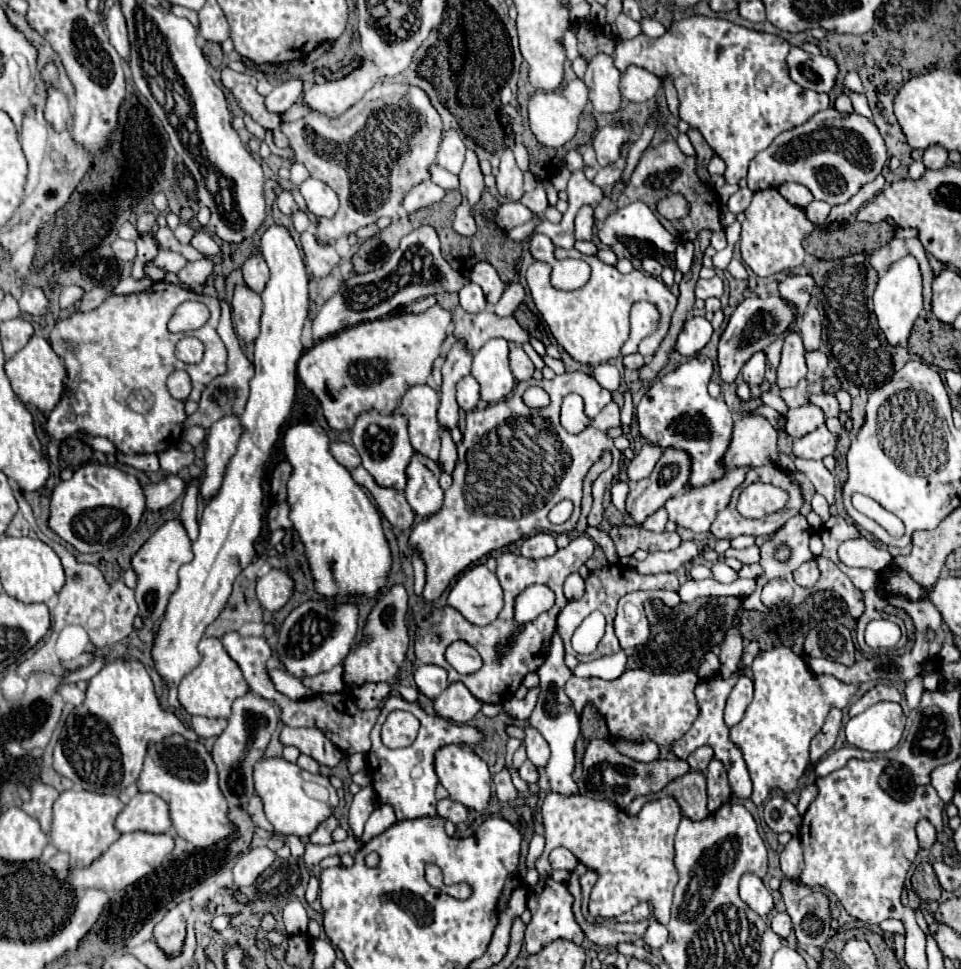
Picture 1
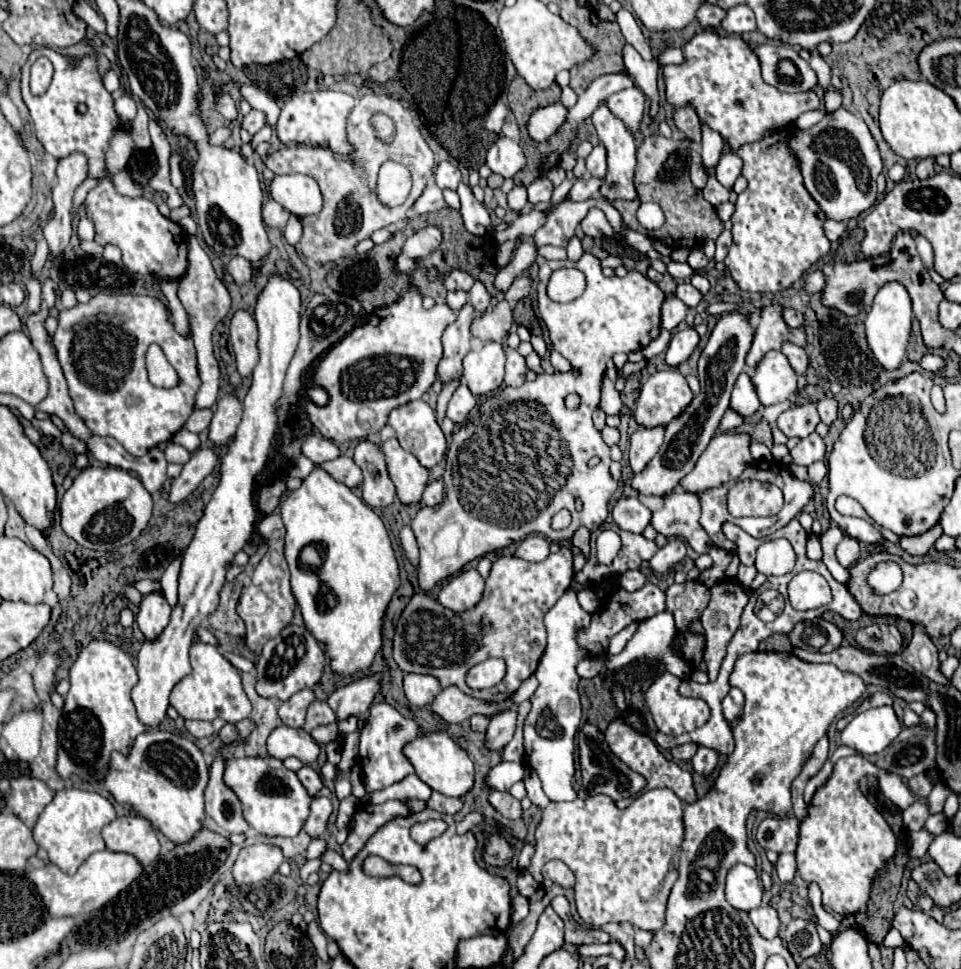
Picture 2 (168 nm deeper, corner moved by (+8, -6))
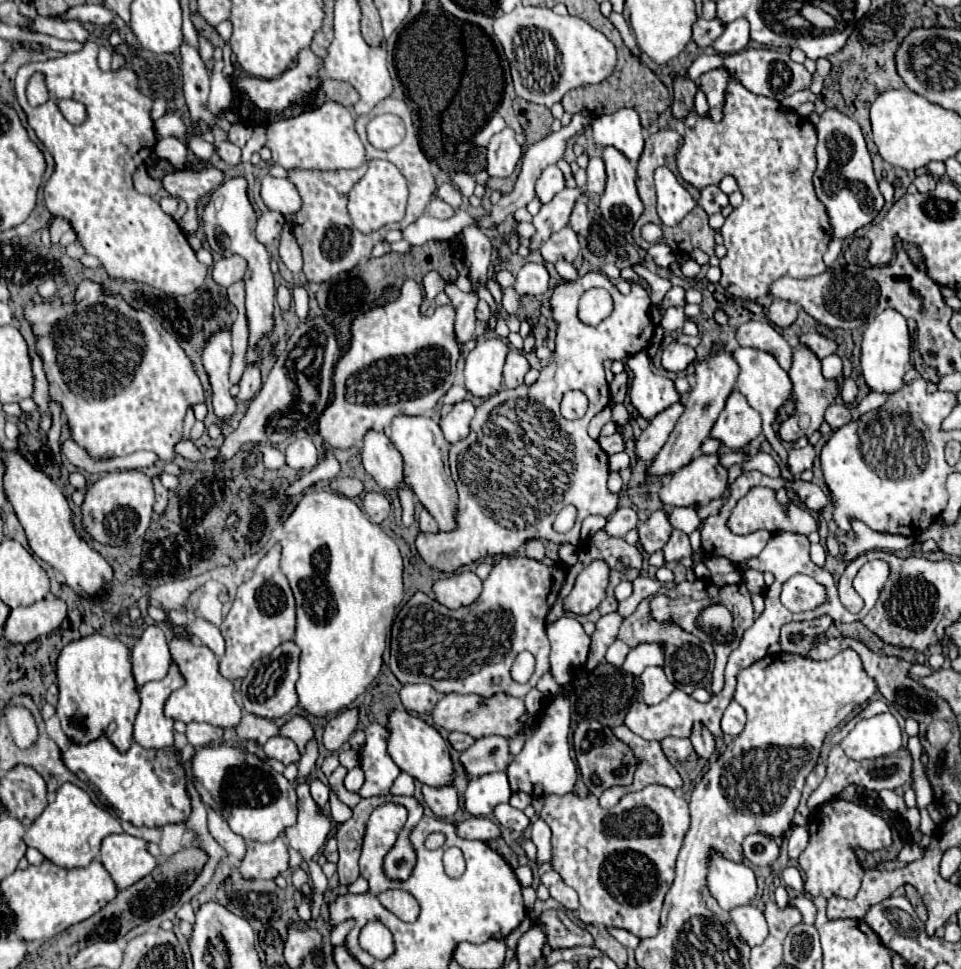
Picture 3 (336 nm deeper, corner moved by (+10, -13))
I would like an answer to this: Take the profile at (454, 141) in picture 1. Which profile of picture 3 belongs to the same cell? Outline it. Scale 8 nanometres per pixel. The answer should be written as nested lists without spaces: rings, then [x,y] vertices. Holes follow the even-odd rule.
[[[445,181],[445,183],[441,183],[437,187],[437,197],[447,201],[451,207],[459,207],[461,205],[461,191],[451,181]]]

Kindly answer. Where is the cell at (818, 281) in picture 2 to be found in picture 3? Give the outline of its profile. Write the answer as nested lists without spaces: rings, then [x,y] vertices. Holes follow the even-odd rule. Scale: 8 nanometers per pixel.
[[[775,299],[773,305],[769,307],[769,321],[775,323],[777,327],[785,329],[789,325],[793,325],[797,321],[797,315],[799,315],[799,307],[791,301],[783,301],[783,299]]]

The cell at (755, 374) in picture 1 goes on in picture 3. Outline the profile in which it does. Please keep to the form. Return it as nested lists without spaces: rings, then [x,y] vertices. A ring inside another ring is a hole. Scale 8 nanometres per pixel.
[[[733,391],[727,399],[725,411],[721,411],[717,423],[713,425],[711,437],[721,439],[731,449],[741,449],[759,433],[761,415],[757,415],[757,411],[749,407],[747,399],[739,391]]]

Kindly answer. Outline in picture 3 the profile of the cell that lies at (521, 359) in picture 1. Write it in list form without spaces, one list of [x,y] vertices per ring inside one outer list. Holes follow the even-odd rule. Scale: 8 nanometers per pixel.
[[[511,349],[505,361],[505,369],[503,369],[503,379],[505,379],[505,389],[515,389],[519,385],[523,385],[523,377],[529,371],[529,363],[525,359],[523,353]]]

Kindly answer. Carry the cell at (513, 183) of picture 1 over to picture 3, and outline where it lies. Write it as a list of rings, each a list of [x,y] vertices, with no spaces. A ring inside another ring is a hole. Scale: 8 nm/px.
[[[505,127],[493,135],[487,145],[487,173],[491,177],[509,177],[523,155],[521,145],[515,141],[515,131]]]

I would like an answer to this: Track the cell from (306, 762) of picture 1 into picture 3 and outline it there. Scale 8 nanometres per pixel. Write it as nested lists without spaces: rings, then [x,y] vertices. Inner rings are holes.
[[[299,783],[295,789],[299,797],[299,815],[297,825],[287,829],[287,837],[289,845],[297,849],[305,861],[311,861],[311,857],[325,845],[333,825],[325,815],[319,815],[317,805],[309,795],[309,783]]]

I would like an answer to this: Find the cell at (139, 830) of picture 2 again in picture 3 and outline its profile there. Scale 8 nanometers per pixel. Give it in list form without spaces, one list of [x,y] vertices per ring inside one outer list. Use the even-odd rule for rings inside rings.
[[[127,833],[103,839],[101,863],[113,875],[119,889],[131,887],[157,867],[157,859],[147,851],[147,841]]]

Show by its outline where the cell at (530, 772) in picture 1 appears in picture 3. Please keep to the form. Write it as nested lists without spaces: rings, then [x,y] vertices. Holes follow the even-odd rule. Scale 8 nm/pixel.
[[[505,771],[487,773],[481,777],[473,777],[465,791],[465,809],[479,817],[493,813],[493,807],[499,803],[509,803],[511,787]]]

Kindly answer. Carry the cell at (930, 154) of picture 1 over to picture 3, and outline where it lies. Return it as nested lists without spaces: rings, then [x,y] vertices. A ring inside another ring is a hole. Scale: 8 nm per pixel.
[[[929,173],[919,175],[919,177],[917,177],[913,183],[915,183],[917,191],[921,191],[921,193],[929,193],[929,191],[935,187],[935,179],[933,179]]]

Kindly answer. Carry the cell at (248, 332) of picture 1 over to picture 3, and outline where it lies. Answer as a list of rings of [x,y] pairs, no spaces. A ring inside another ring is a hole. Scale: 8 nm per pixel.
[[[251,363],[245,367],[241,381],[239,381],[239,401],[249,401],[257,391],[261,389],[261,371],[259,371],[259,363]]]

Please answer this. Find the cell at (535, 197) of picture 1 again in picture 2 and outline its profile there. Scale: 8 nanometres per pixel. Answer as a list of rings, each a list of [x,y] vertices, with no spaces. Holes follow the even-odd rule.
[[[541,176],[541,178],[537,178],[533,184],[527,186],[527,192],[529,192],[529,202],[531,202],[531,204],[539,204],[539,202],[549,204],[551,194],[553,194],[553,184],[551,184],[549,178]]]

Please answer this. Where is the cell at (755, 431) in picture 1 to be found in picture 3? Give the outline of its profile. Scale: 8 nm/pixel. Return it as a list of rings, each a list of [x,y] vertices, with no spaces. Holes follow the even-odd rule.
[[[701,455],[689,465],[681,467],[661,487],[661,501],[673,507],[705,507],[709,501],[719,499],[729,483],[729,469],[721,465],[721,455]]]

